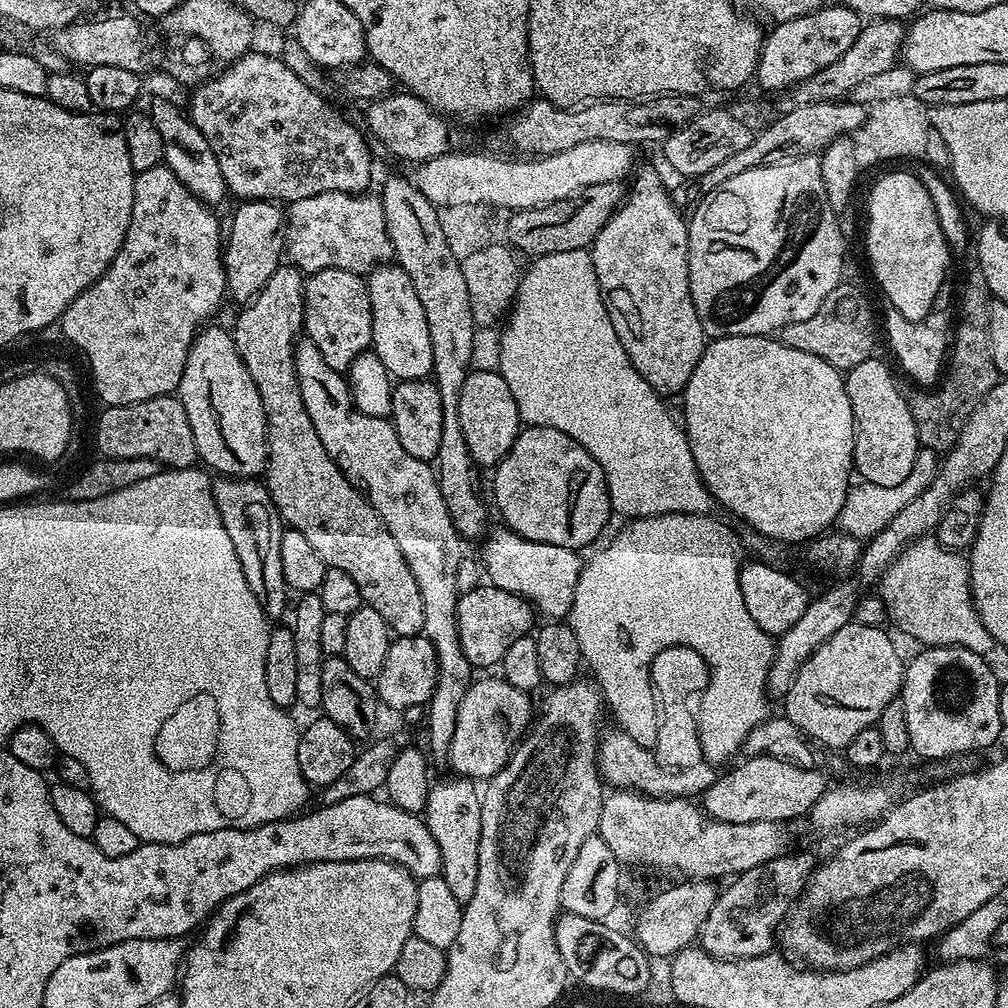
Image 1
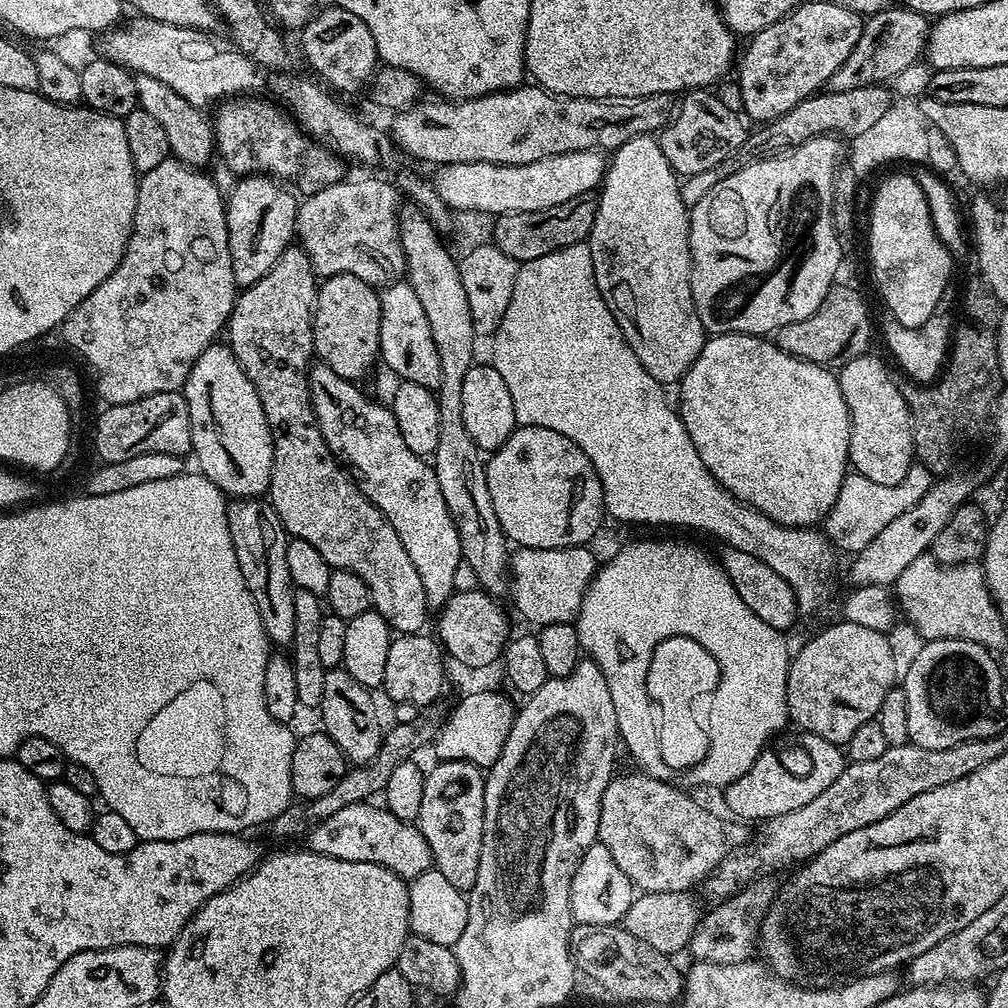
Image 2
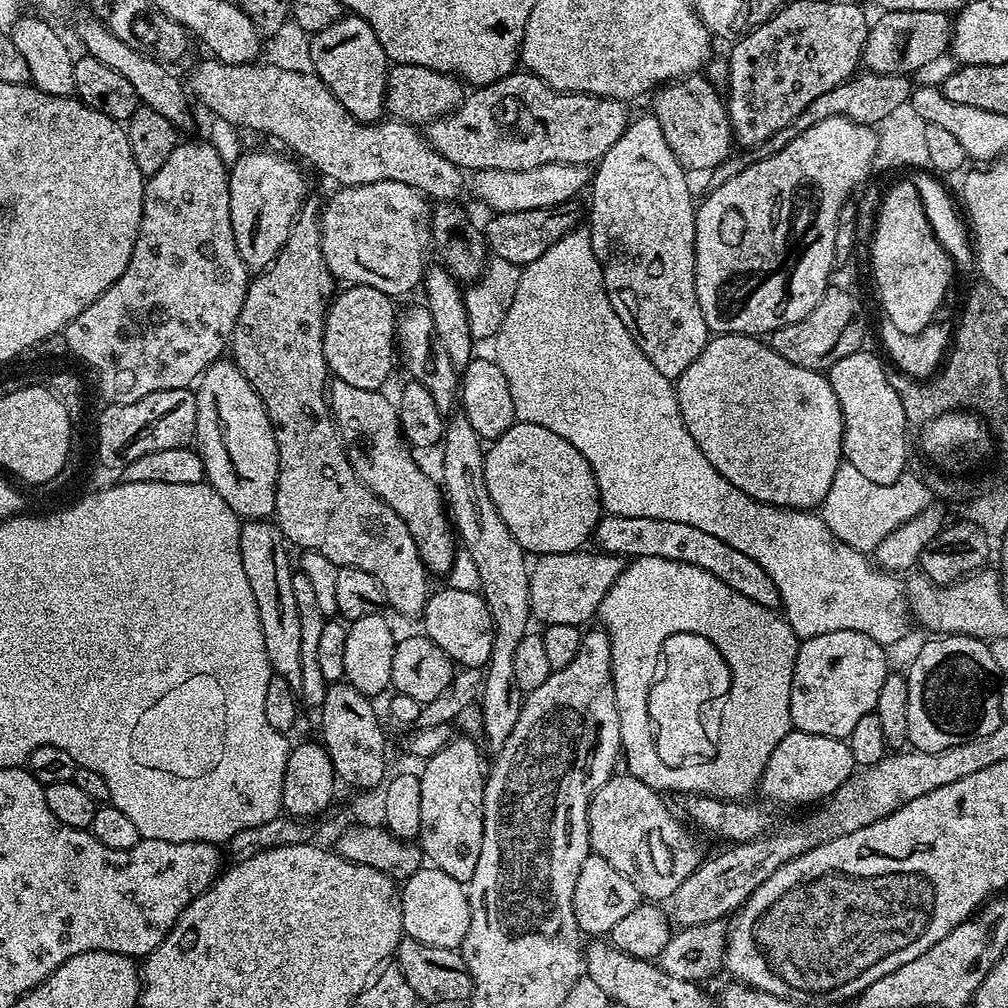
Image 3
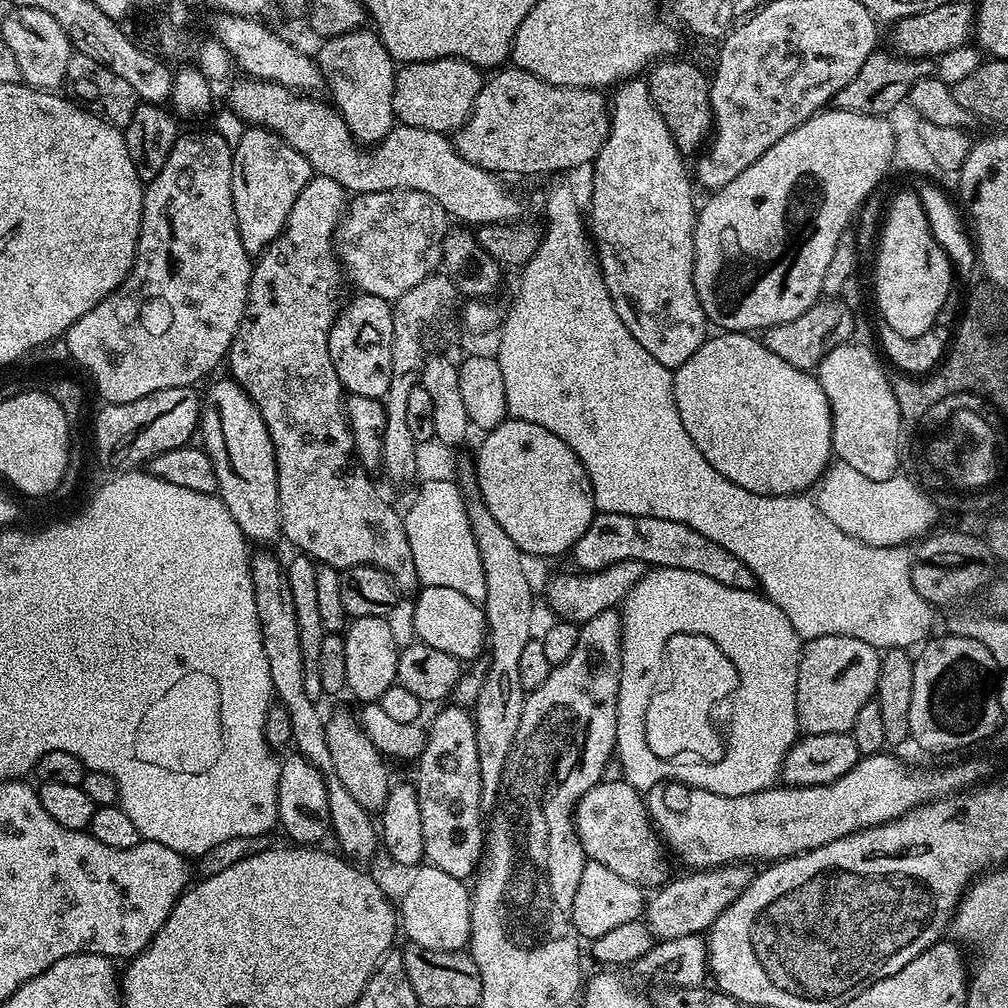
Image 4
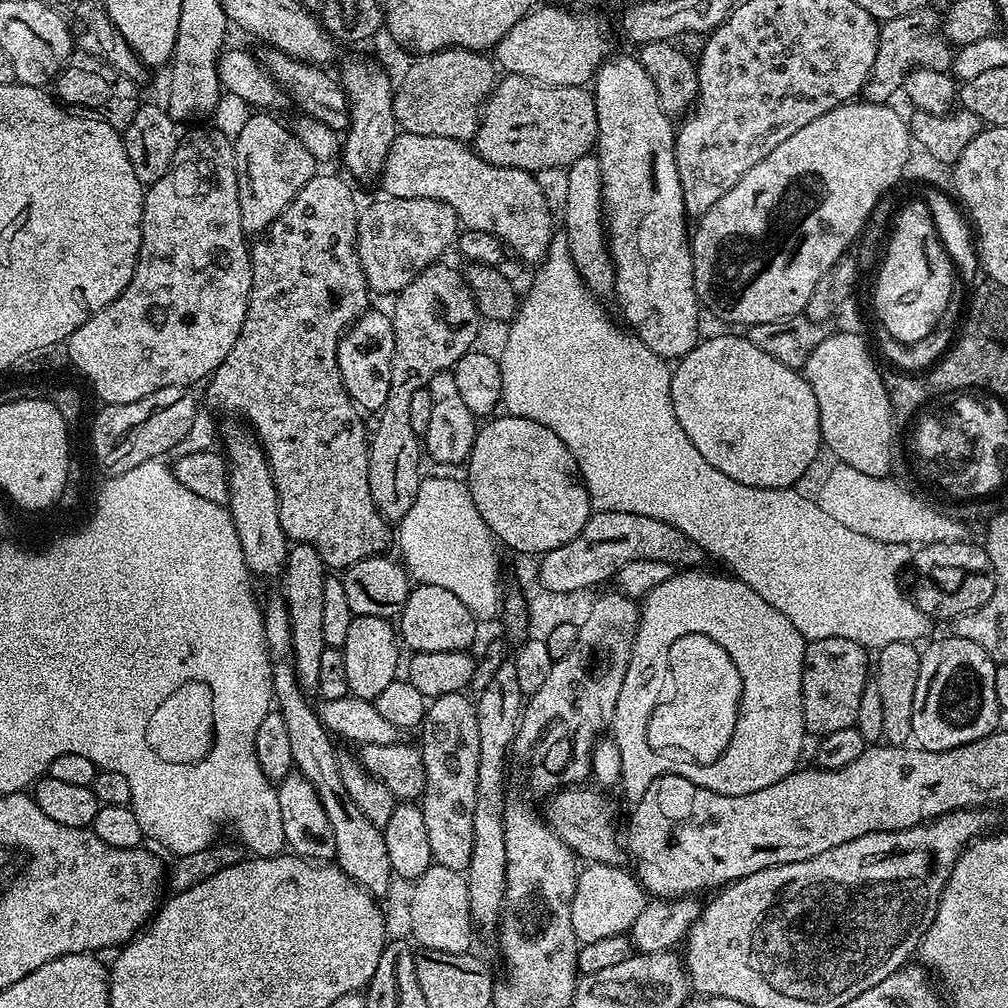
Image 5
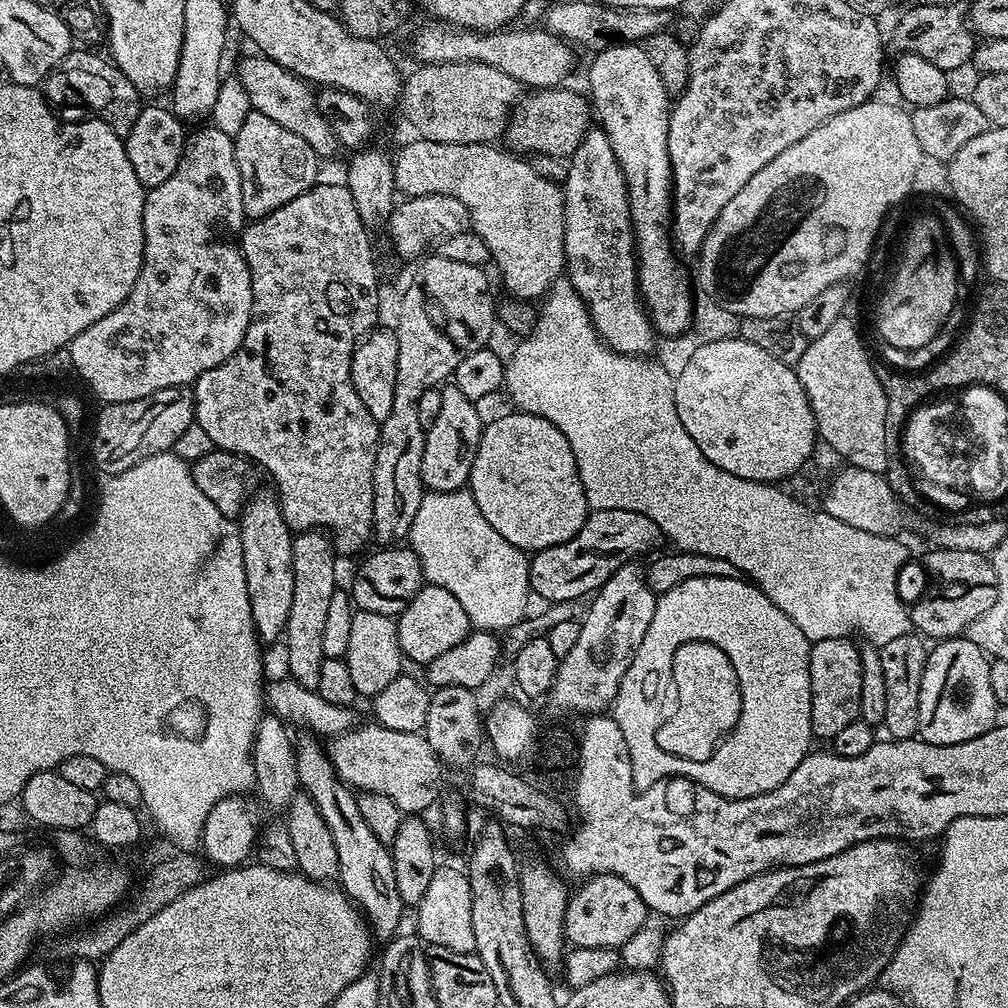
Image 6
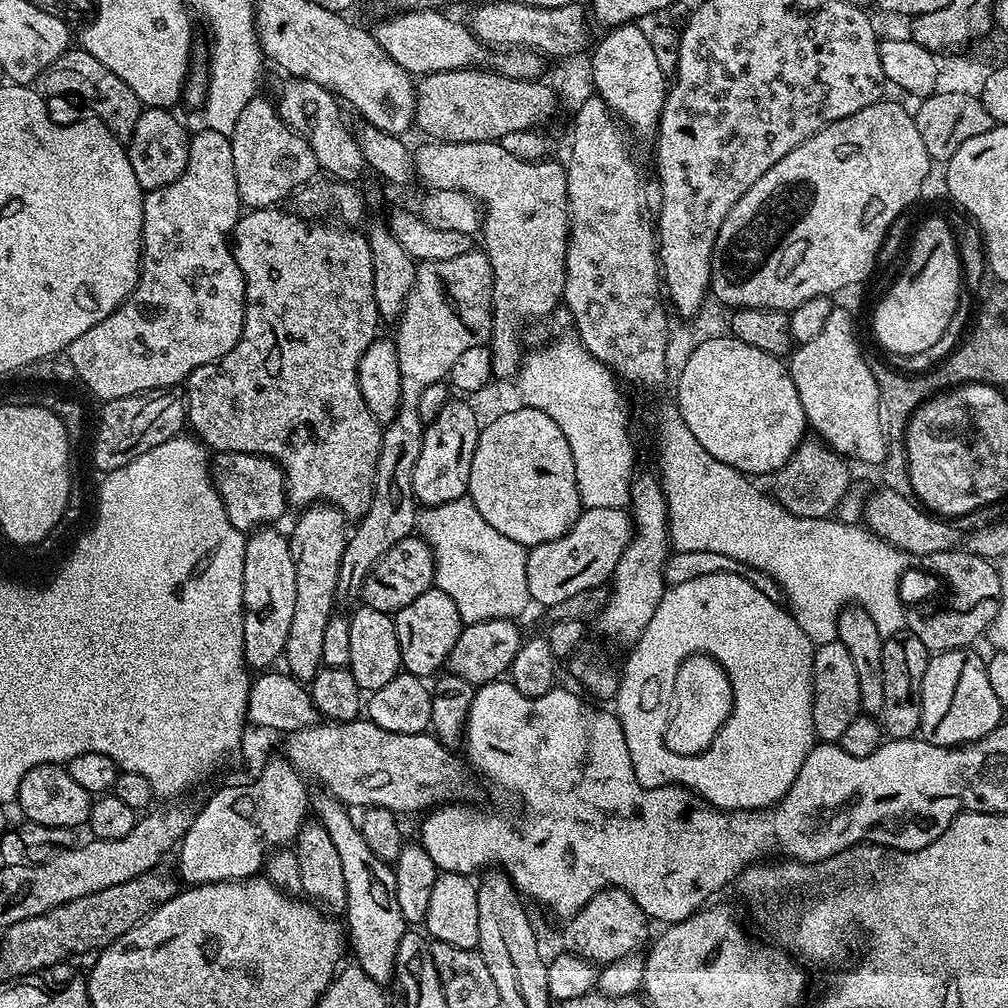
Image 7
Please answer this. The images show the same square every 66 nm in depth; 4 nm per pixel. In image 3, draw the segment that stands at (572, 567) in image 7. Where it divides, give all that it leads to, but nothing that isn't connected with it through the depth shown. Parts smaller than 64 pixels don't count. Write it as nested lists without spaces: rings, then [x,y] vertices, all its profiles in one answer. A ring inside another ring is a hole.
[[[605,515],[596,525],[594,544],[601,553],[623,558],[653,556],[654,558],[670,558],[674,562],[686,562],[690,566],[698,566],[702,570],[712,572],[718,582],[726,582],[730,590],[738,590],[746,598],[758,602],[758,606],[776,610],[780,608],[780,595],[770,576],[754,558],[746,558],[742,550],[734,550],[734,546],[726,546],[714,534],[706,534],[694,526],[686,526],[686,522],[666,522],[666,518],[626,518],[625,516]]]

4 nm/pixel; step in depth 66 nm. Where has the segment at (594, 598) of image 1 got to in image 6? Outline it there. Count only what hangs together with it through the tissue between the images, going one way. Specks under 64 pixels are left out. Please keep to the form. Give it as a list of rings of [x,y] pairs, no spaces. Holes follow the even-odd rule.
[[[739,575],[730,577],[696,577],[684,581],[673,589],[666,590],[665,593],[657,595],[656,605],[654,606],[654,618],[650,618],[650,627],[646,630],[646,638],[642,638],[642,642],[638,646],[638,650],[634,650],[634,658],[630,662],[630,666],[626,670],[626,674],[622,678],[622,686],[618,686],[618,694],[610,705],[611,715],[618,722],[618,727],[622,730],[622,735],[626,738],[626,750],[630,750],[630,766],[632,767],[632,781],[636,789],[649,788],[650,785],[656,784],[660,780],[667,780],[674,776],[684,776],[687,780],[692,780],[695,784],[706,786],[710,790],[714,790],[714,794],[722,794],[728,800],[737,800],[738,798],[750,798],[757,796],[763,792],[774,790],[778,786],[782,786],[782,782],[786,782],[786,778],[790,778],[790,774],[794,774],[794,769],[798,767],[798,762],[802,762],[802,758],[808,755],[813,747],[814,737],[812,734],[812,723],[810,722],[810,654],[808,653],[810,641],[806,638],[806,634],[802,634],[802,630],[798,630],[798,626],[794,626],[794,622],[790,622],[790,618],[786,618],[786,614],[782,614],[782,610],[778,610],[778,606],[774,606],[774,602],[770,602],[770,598],[766,598],[766,594],[757,588],[755,584],[747,579],[741,578]],[[710,584],[716,584],[716,614],[710,614]],[[691,640],[704,640],[706,643],[713,643],[714,646],[720,647],[734,666],[734,672],[737,675],[738,686],[741,688],[741,716],[737,720],[737,724],[733,726],[731,732],[717,745],[716,752],[705,761],[694,762],[681,760],[674,754],[668,754],[662,747],[658,746],[655,741],[655,734],[658,725],[658,717],[660,712],[660,687],[667,685],[670,680],[671,662],[674,658],[675,651],[678,650],[683,643]]]

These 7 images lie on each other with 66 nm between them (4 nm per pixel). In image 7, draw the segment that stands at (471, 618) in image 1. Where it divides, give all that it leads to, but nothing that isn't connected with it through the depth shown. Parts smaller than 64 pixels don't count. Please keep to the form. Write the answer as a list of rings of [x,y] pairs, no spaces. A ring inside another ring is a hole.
[[[435,586],[428,588],[426,594],[418,594],[418,598],[414,598],[414,602],[410,602],[410,606],[406,606],[400,612],[395,613],[394,619],[403,671],[421,678],[428,678],[431,672],[437,671],[436,673],[439,673],[447,665],[450,650],[454,650],[454,642],[458,642],[460,631],[465,626],[458,614],[458,606],[454,606],[450,594],[442,594],[442,590]]]

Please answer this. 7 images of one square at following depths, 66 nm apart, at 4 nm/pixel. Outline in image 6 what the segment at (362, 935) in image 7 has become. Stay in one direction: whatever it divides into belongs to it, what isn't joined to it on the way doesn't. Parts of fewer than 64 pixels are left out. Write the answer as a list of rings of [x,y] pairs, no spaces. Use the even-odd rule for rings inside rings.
[[[315,734],[300,735],[304,736],[297,735],[294,740],[300,788],[303,795],[311,798],[314,806],[318,806],[318,814],[322,814],[330,835],[334,837],[340,867],[339,887],[363,912],[371,935],[377,941],[387,942],[397,935],[400,915],[406,912],[406,906],[398,894],[398,882],[394,882],[394,862],[389,845],[378,842],[370,826],[366,826],[358,810],[357,793],[338,778],[321,737]]]

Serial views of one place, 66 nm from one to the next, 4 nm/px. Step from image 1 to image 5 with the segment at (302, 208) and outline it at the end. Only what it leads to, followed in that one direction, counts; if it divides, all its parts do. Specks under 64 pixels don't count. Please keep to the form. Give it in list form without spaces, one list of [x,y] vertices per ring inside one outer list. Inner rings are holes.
[[[379,198],[368,209],[359,213],[356,221],[356,249],[360,255],[360,265],[366,274],[368,287],[373,293],[392,292],[399,294],[403,288],[429,264],[437,263],[448,248],[448,243],[458,236],[458,221],[454,210],[441,200],[430,198]]]

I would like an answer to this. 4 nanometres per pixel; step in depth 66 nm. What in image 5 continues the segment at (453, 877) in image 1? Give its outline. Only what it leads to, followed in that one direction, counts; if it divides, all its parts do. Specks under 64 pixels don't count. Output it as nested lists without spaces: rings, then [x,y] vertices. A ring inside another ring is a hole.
[[[464,692],[435,697],[418,735],[426,774],[419,806],[426,818],[432,859],[450,870],[467,873],[470,854],[474,854],[474,802],[478,798],[478,718],[473,697]]]

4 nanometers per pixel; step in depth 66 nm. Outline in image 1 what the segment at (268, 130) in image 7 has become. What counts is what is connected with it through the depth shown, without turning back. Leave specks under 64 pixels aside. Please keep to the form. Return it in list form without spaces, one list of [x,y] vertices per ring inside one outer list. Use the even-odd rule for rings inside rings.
[[[246,200],[235,205],[232,225],[226,228],[226,243],[222,248],[224,258],[224,282],[229,297],[243,306],[254,299],[270,282],[270,274],[281,267],[285,255],[284,217],[285,209],[270,200]],[[281,256],[281,260],[280,260]]]

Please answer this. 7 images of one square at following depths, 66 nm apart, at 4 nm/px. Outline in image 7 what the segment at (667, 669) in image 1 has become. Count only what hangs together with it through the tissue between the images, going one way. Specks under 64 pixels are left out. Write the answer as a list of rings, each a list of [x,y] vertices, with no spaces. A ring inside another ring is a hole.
[[[704,653],[688,656],[675,675],[674,702],[677,704],[674,704],[674,711],[664,732],[664,744],[676,754],[696,756],[709,748],[732,712],[733,688],[729,676],[712,656]]]

